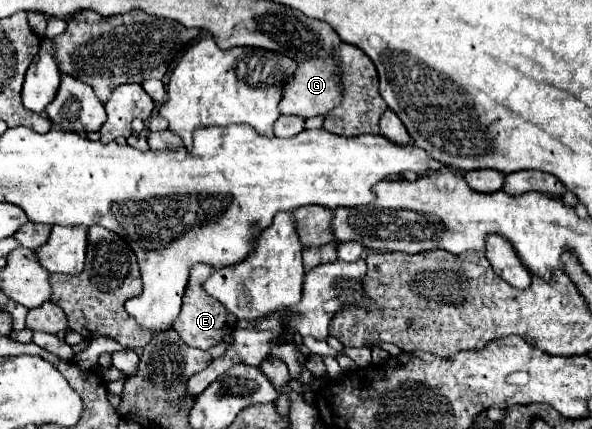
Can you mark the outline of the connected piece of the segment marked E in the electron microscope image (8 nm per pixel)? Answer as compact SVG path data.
M193 265L189 269L189 283L183 295L183 305L181 305L181 313L177 317L177 321L173 323L173 329L179 333L181 341L185 341L191 347L197 349L209 349L213 345L217 345L219 341L223 341L223 337L227 333L233 333L235 325L237 325L237 317L233 317L231 313L227 313L223 309L223 305L219 305L219 301L215 301L213 297L207 297L207 293L203 293L201 283L213 273L213 269L209 265Z

